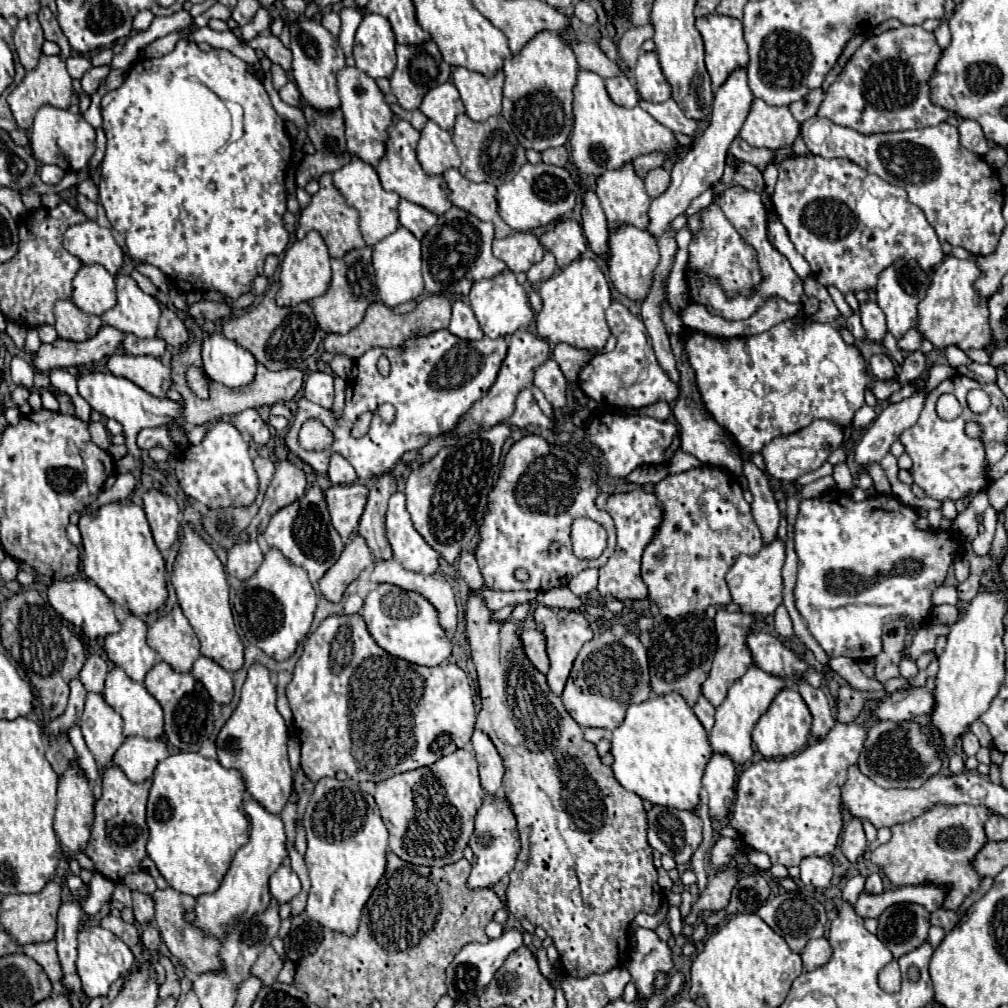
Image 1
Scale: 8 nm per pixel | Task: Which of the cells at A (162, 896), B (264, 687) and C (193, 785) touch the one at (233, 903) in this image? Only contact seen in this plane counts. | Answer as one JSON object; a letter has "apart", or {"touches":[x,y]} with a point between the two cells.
{"A":{"touches":[196,926]},"B":{"touches":[262,805]},"C":{"touches":[235,852]}}

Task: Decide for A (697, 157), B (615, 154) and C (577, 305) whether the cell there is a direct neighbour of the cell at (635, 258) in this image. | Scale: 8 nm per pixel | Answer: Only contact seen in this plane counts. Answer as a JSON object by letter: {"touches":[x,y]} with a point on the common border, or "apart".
{"A":{"touches":[651,234]},"B":"apart","C":{"touches":[607,275]}}

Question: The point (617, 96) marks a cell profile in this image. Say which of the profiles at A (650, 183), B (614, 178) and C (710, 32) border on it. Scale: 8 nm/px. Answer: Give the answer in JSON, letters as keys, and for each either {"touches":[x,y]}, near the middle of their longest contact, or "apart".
{"A":"apart","B":"apart","C":"apart"}

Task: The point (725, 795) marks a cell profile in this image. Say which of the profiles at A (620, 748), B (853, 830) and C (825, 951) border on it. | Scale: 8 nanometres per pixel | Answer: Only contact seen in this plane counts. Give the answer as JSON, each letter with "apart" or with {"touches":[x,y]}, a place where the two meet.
{"A":{"touches":[703,771]},"B":"apart","C":"apart"}

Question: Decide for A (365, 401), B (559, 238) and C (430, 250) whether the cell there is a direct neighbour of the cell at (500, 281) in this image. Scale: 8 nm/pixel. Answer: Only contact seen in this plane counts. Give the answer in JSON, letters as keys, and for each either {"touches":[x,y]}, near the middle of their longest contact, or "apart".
{"A":{"touches":[494,338]},"B":"apart","C":{"touches":[484,279]}}

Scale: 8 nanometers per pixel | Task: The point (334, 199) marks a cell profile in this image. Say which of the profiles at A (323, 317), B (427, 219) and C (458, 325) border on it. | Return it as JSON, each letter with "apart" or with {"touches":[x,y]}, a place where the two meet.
{"A":{"touches":[348,251]},"B":"apart","C":"apart"}

